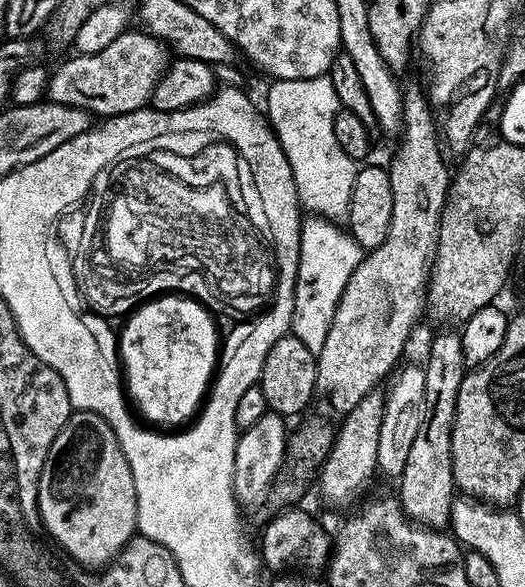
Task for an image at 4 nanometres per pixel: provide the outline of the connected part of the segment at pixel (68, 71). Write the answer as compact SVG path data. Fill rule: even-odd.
M147 31L132 32L118 35L118 39L102 51L72 55L56 70L53 68L48 81L48 97L70 99L71 105L87 109L100 119L121 117L123 113L145 108L153 100L160 76L170 64L169 50L165 42Z

